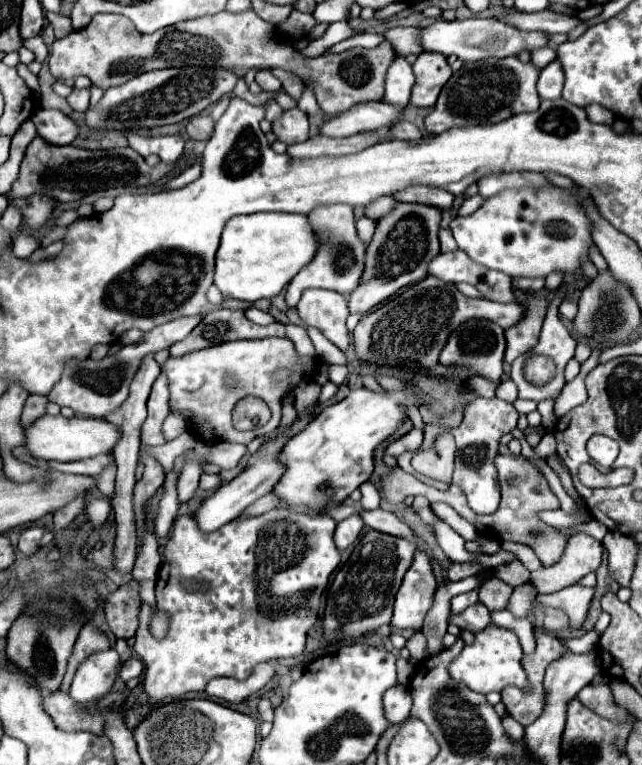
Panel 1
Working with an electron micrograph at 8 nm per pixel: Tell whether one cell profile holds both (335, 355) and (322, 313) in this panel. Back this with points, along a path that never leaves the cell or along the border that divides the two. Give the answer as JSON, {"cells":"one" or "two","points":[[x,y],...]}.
{"cells":"two","points":[[306,328],[317,328],[332,344],[335,344],[338,348],[340,348],[340,350],[343,350],[345,352]]}

